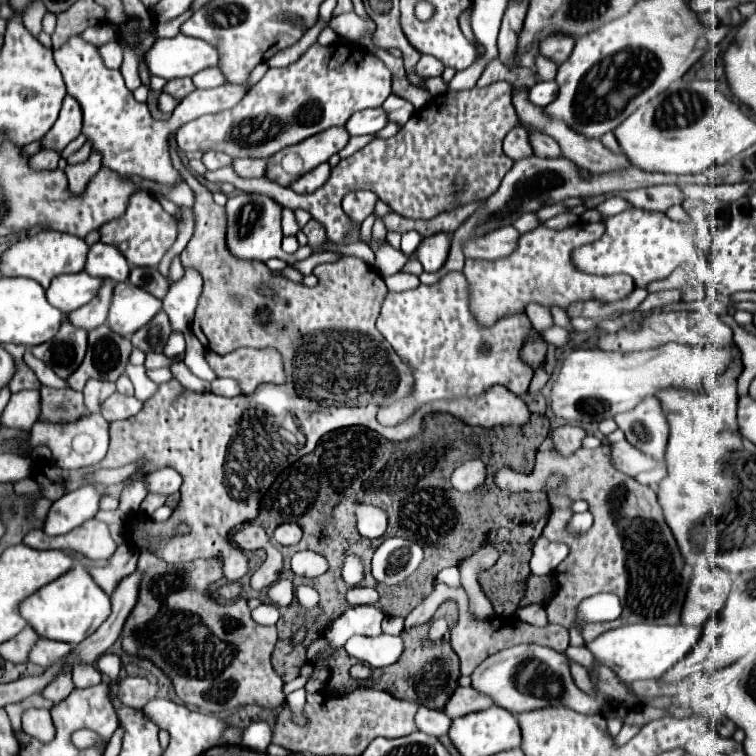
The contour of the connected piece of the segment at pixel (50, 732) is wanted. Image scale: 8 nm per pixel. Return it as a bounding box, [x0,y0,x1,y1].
[24,709,54,741]

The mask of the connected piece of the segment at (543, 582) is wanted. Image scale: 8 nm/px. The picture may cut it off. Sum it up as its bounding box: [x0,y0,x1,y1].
[520,575,554,607]

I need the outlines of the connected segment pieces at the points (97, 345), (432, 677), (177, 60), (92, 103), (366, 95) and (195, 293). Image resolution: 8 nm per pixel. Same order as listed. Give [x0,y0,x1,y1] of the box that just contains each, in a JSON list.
[[68,323,132,391],[358,625,458,709],[144,33,218,79],[54,37,184,187],[176,43,392,159],[164,269,202,333]]

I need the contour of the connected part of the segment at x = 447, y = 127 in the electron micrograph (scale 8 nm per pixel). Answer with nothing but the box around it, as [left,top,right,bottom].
[204,81,518,245]

